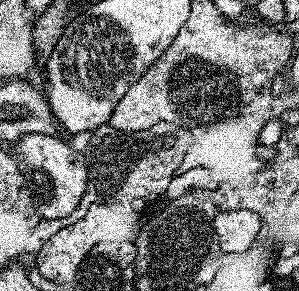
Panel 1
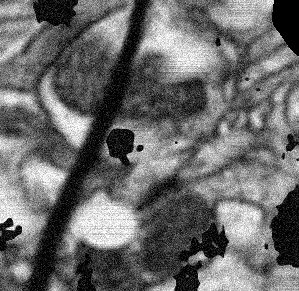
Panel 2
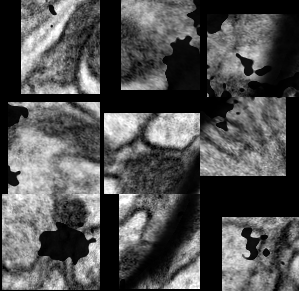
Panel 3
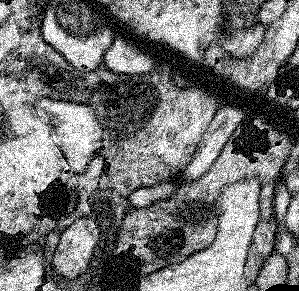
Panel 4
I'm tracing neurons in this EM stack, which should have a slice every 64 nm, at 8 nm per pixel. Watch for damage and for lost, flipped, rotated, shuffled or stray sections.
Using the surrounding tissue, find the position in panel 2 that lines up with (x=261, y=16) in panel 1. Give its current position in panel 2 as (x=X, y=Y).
(x=207, y=22)

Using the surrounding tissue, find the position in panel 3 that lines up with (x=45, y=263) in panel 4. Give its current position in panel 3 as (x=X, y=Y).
(x=66, y=274)

